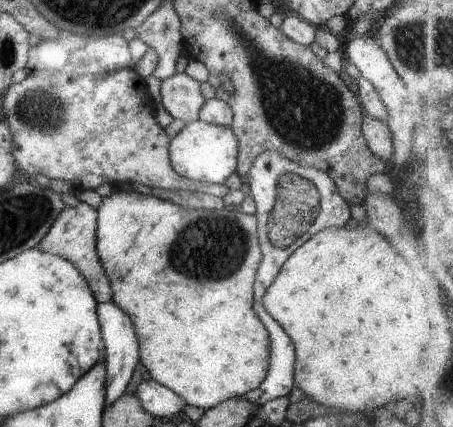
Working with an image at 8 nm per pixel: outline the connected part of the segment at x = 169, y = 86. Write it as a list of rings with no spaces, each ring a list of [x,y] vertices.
[[[184,73],[172,74],[160,82],[161,103],[174,119],[184,122],[198,119],[198,112],[206,98],[202,94],[202,84]]]

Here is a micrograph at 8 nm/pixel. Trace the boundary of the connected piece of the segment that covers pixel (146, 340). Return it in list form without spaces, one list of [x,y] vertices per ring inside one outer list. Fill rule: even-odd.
[[[134,188],[128,190],[114,190],[113,193],[104,197],[98,210],[96,250],[100,256],[100,262],[112,284],[113,302],[120,306],[121,310],[126,312],[126,316],[132,320],[136,338],[140,346],[140,361],[147,368],[151,378],[159,382],[162,386],[168,387],[186,402],[192,406],[198,406],[208,410],[225,400],[240,397],[249,390],[254,390],[264,382],[268,374],[268,358],[270,358],[270,342],[268,330],[262,324],[254,312],[254,283],[256,271],[260,262],[262,262],[262,252],[260,240],[258,240],[257,218],[255,214],[234,212],[234,210],[190,210],[182,208],[178,204],[162,200],[154,195],[144,195]],[[212,250],[212,266],[208,272],[208,252]]]

